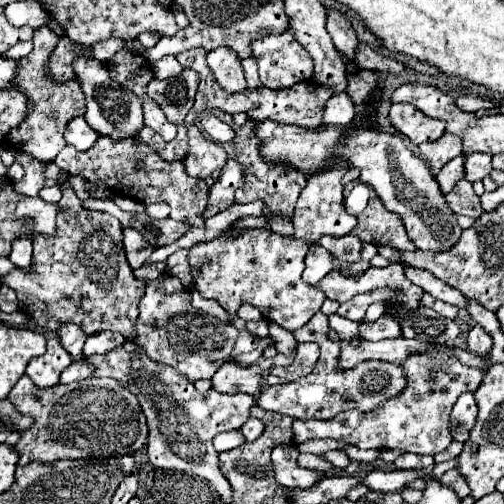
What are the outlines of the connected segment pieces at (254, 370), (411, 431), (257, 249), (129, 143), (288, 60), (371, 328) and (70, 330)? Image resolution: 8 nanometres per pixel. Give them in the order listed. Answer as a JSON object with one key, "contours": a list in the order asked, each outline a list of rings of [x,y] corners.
{"contours":[[[[296,352],[292,353],[290,357],[277,353],[274,359],[266,359],[266,361],[262,361],[262,365],[256,363],[250,367],[238,367],[236,363],[224,363],[212,377],[212,389],[216,389],[218,393],[228,393],[228,395],[252,393],[254,397],[258,397],[262,371],[274,366],[287,367],[292,363],[295,355]]],[[[414,353],[404,359],[404,377],[406,387],[374,411],[344,411],[334,419],[294,419],[292,431],[294,441],[304,443],[308,439],[342,439],[348,445],[356,445],[360,449],[400,449],[410,453],[428,453],[436,455],[444,451],[452,443],[450,435],[450,411],[456,399],[466,391],[476,391],[482,383],[482,371],[476,367],[466,367],[458,361],[458,357],[450,353]]],[[[228,227],[216,239],[194,245],[188,251],[188,263],[198,293],[218,301],[232,319],[240,305],[250,303],[260,309],[266,321],[296,331],[320,311],[326,299],[320,289],[302,281],[308,247],[304,239],[284,237],[270,229],[246,229],[240,235],[230,235]]],[[[98,139],[92,149],[86,153],[74,151],[74,147],[66,145],[54,163],[70,175],[82,175],[92,183],[106,183],[114,193],[132,197],[144,205],[166,201],[170,205],[170,217],[176,221],[188,221],[192,227],[202,227],[204,219],[200,217],[206,207],[208,185],[200,177],[190,177],[182,161],[164,161],[154,149],[150,149],[140,139],[124,139],[122,143],[114,143],[110,139]]],[[[290,29],[282,35],[254,41],[252,51],[258,61],[262,85],[270,89],[286,89],[294,83],[312,79],[312,57],[294,39]]],[[[382,315],[380,319],[376,319],[374,323],[360,323],[358,327],[360,335],[366,339],[366,341],[380,341],[380,339],[394,339],[394,337],[400,337],[402,331],[400,331],[400,323],[392,317],[392,315]]],[[[66,323],[56,331],[62,347],[72,355],[72,359],[80,359],[82,357],[82,347],[86,341],[86,333],[74,325],[74,323]]]]}

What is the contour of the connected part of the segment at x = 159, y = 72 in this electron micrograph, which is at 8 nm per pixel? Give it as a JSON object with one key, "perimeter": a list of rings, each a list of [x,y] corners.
{"perimeter":[[[166,55],[162,57],[160,61],[152,63],[152,73],[156,79],[170,79],[170,77],[176,77],[182,73],[182,65],[176,61],[174,55]]]}

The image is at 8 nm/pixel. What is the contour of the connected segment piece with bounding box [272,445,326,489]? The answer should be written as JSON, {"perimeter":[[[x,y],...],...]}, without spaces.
{"perimeter":[[[280,445],[272,451],[274,475],[278,477],[280,485],[310,489],[320,479],[326,477],[326,473],[322,473],[322,471],[308,471],[308,469],[300,467],[296,459],[298,459],[296,445]]]}

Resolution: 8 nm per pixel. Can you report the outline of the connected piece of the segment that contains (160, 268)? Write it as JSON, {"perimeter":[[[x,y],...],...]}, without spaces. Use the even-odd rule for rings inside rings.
{"perimeter":[[[153,263],[150,266],[142,266],[134,270],[134,275],[139,279],[144,279],[144,281],[157,279],[162,272],[165,270],[165,263]]]}

